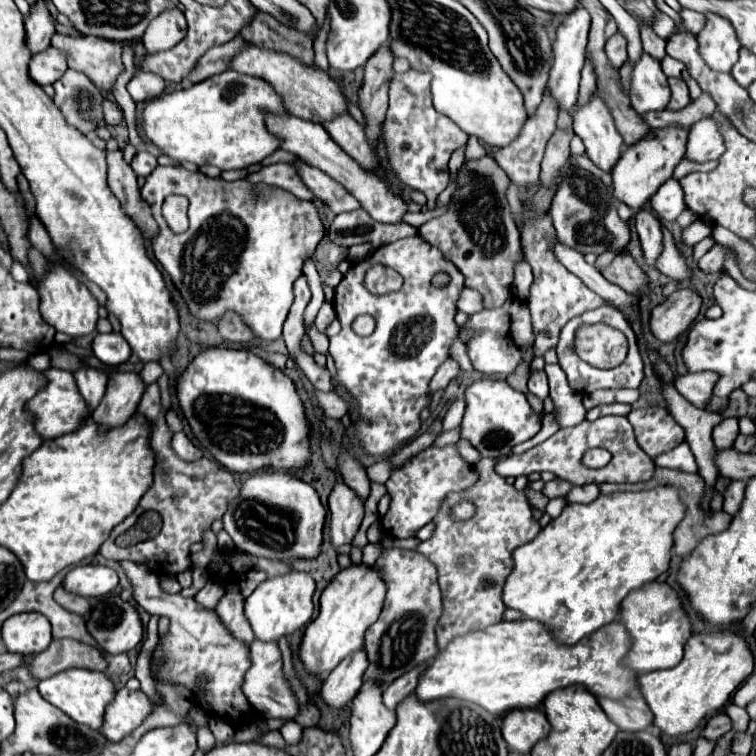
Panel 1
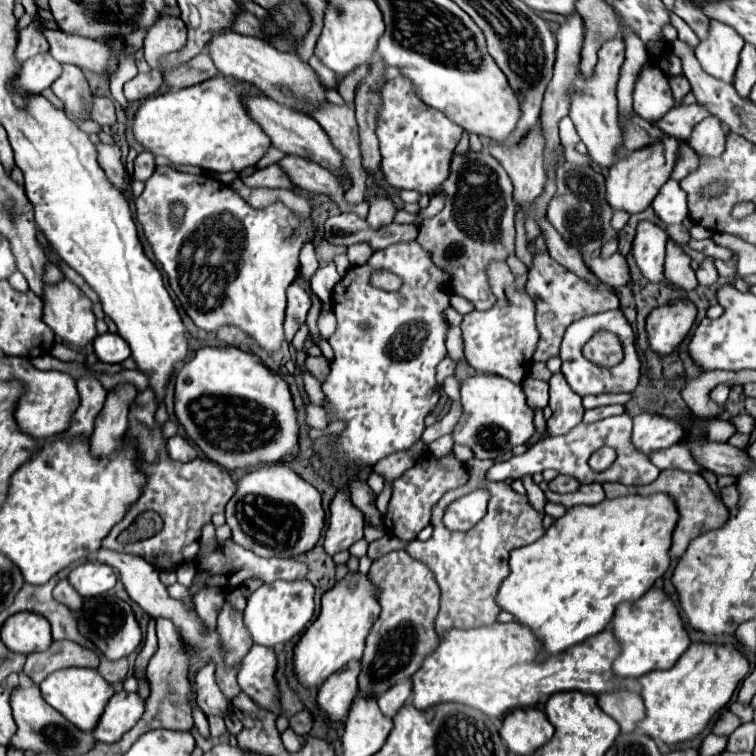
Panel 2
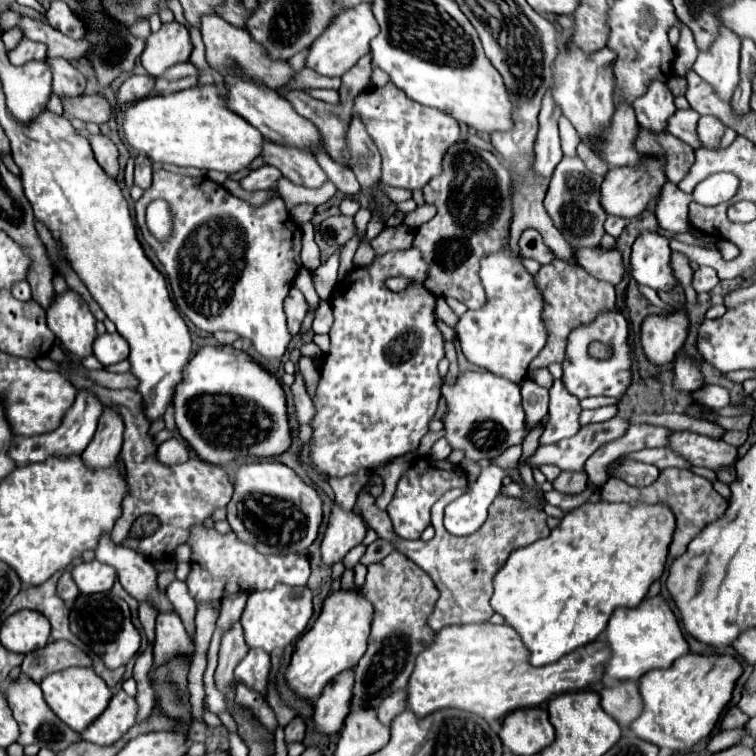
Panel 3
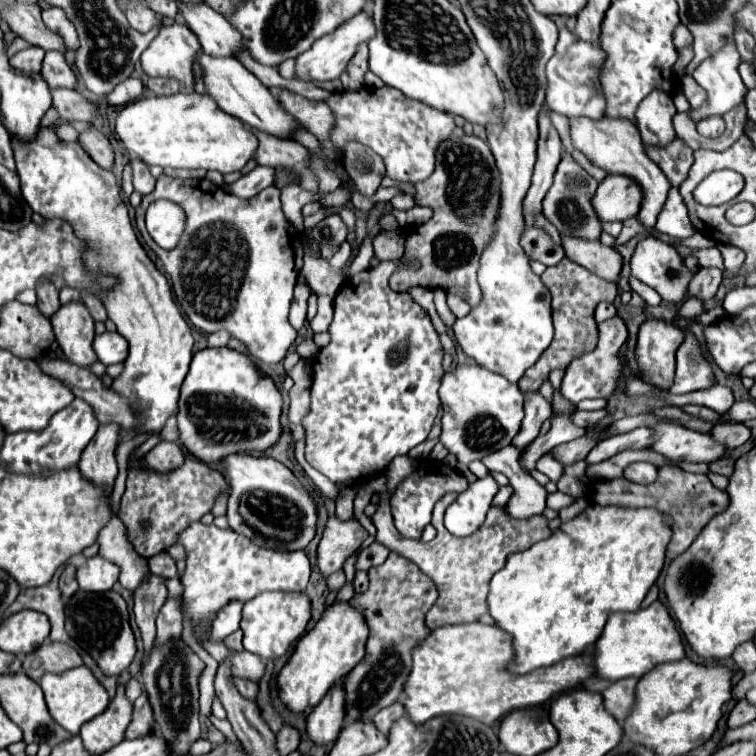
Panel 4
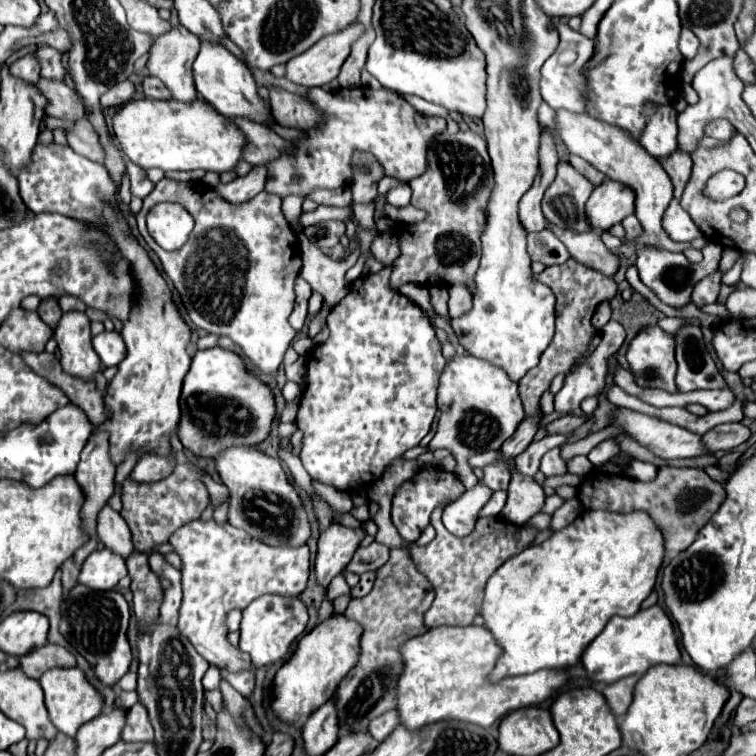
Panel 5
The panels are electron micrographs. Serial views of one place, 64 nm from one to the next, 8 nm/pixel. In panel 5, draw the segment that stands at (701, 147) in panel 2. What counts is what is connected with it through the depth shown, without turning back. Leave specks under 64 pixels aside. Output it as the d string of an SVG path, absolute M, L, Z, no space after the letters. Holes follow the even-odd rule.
M724 118L712 120L712 122L708 122L708 124L704 126L704 134L706 134L706 136L712 136L712 138L722 138L722 140L726 140L726 138L732 136L732 132L734 132L732 124L730 124L728 120L724 120Z

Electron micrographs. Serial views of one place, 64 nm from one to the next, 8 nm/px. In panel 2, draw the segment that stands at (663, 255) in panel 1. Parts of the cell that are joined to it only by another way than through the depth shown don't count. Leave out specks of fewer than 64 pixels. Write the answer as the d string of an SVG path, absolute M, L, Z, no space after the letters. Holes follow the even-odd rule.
M668 238L668 244L666 244L664 278L684 290L694 290L698 286L696 272L690 266L690 256L672 238Z

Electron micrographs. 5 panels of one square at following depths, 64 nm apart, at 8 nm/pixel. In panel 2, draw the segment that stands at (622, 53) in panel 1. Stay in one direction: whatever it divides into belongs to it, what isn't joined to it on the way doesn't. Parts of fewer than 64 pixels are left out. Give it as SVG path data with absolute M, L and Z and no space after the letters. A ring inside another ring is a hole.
M616 36L598 50L598 64L592 78L586 80L582 74L578 74L572 92L570 118L576 126L580 140L586 144L590 158L602 168L612 166L612 162L616 160L616 152L622 146L622 130L618 126L618 102L616 102L616 82L622 62L624 62L624 42Z

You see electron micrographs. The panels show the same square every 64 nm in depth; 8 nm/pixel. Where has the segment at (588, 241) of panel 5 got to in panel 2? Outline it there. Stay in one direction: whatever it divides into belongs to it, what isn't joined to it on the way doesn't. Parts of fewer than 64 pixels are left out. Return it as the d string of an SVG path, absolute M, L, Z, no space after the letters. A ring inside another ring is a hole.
M616 252L616 254L614 254L612 258L608 258L608 260L602 260L600 256L598 256L598 258L586 258L586 264L588 264L588 268L590 268L604 284L608 284L608 286L612 286L612 288L626 286L626 284L632 282L626 256L622 256L620 252Z

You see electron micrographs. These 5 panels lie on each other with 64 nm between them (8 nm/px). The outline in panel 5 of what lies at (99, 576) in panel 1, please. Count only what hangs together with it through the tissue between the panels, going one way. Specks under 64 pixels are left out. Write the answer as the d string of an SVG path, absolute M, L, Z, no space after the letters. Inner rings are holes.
M104 548L92 552L84 560L78 582L92 590L112 590L118 584L118 580L124 578L126 574L128 574L126 562L120 556L106 552Z

